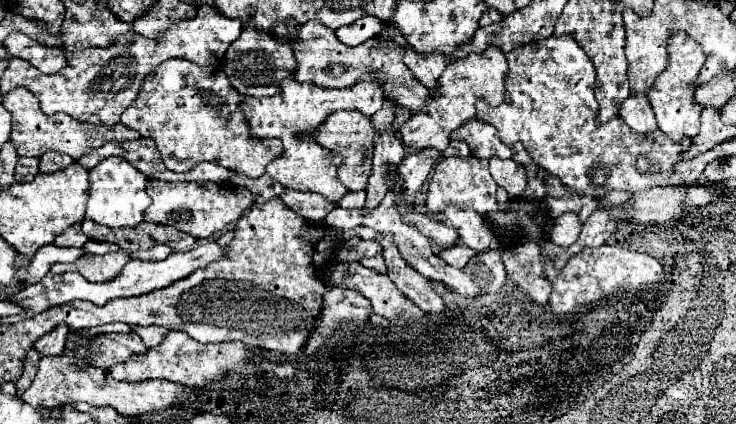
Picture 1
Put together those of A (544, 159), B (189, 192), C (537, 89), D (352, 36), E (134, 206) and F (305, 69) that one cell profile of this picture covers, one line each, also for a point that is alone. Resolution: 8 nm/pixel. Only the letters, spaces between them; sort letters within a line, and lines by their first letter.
A C
B
D
E
F

